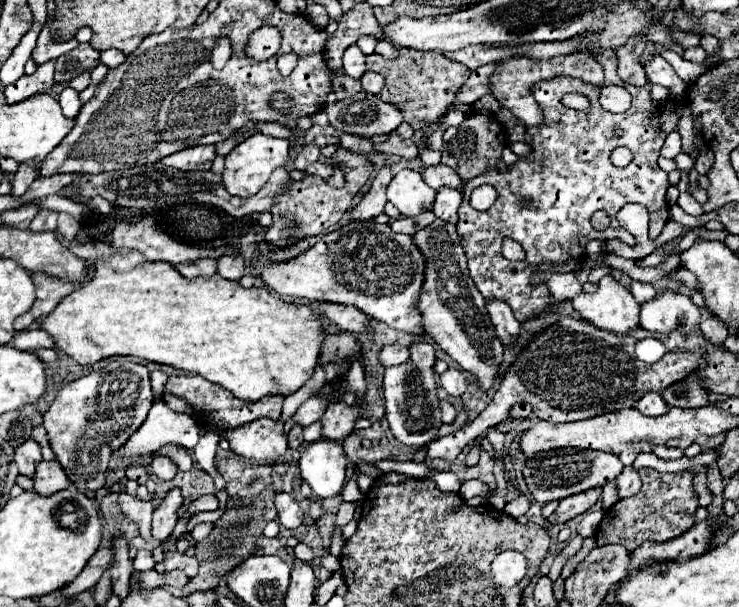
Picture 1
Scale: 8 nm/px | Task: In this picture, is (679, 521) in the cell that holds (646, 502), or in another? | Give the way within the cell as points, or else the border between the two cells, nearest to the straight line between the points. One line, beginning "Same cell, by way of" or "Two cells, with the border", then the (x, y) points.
Same cell, by way of (658, 509)

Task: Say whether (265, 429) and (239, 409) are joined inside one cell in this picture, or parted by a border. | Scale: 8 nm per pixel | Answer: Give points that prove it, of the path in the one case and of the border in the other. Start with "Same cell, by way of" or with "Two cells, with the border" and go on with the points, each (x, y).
Two cells, with the border (219, 433), (221, 430), (238, 428), (243, 426), (243, 424), (248, 424), (253, 422), (253, 420), (261, 418), (278, 420), (282, 415)

